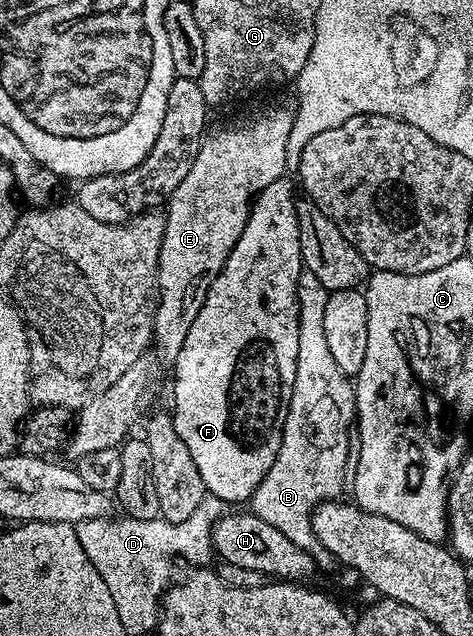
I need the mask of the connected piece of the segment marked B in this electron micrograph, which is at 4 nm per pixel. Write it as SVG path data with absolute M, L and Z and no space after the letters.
M300 273L297 287L297 375L283 424L281 449L277 451L277 459L273 459L273 467L269 467L269 475L261 479L257 491L249 499L250 512L265 519L265 523L273 523L277 531L289 535L297 547L312 555L318 554L321 546L315 537L311 516L315 514L315 506L344 496L349 458L353 453L353 426L356 424L352 378L338 370L325 340L328 292L311 273Z

